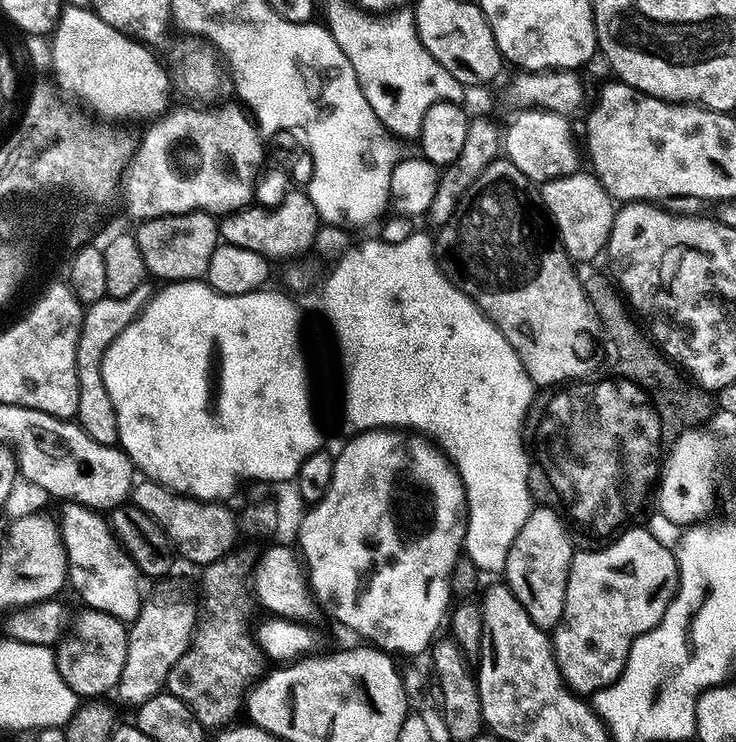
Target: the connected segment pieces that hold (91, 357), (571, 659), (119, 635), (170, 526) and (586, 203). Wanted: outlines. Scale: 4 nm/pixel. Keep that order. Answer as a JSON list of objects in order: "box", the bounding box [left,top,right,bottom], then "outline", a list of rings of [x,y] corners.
[{"box":[74,282,154,445],"outline":[[[146,282],[142,286],[138,286],[138,290],[134,290],[134,294],[126,294],[126,298],[103,296],[101,300],[87,305],[84,309],[82,330],[76,347],[78,410],[74,420],[80,425],[82,431],[90,434],[90,438],[94,438],[94,442],[119,445],[120,435],[118,434],[118,418],[114,410],[114,402],[110,402],[110,394],[106,394],[106,382],[102,382],[102,358],[106,354],[110,342],[114,342],[114,338],[118,338],[118,334],[122,334],[122,330],[126,330],[126,326],[130,326],[130,322],[135,320],[136,315],[142,311],[153,292],[154,288],[151,288],[151,283]]]},{"box":[550,528,680,698],"outline":[[[631,528],[621,531],[615,539],[608,542],[613,544],[608,544],[597,552],[576,550],[572,553],[562,618],[556,623],[550,639],[564,683],[584,698],[610,687],[620,677],[634,642],[642,634],[657,628],[680,585],[680,567],[676,564],[675,551],[671,547],[668,549],[654,533],[647,532],[644,528]]]},{"box":[55,607,128,698],"outline":[[[85,607],[76,617],[71,617],[70,627],[66,635],[55,645],[56,665],[58,674],[81,698],[100,698],[111,693],[117,682],[122,678],[122,666],[126,666],[126,646],[128,645],[128,628],[125,621],[114,618],[105,612],[99,612],[96,608]]]},{"box":[130,478,238,564],"outline":[[[147,478],[137,479],[133,483],[130,500],[142,510],[146,510],[146,514],[150,514],[150,518],[154,518],[158,526],[162,526],[162,530],[170,538],[173,549],[192,564],[213,564],[215,560],[224,559],[237,547],[238,516],[227,508],[227,503],[181,496],[156,480]]]},{"box":[538,170,617,261],"outline":[[[579,170],[541,183],[538,195],[573,261],[592,260],[607,249],[617,205],[591,171]]]}]

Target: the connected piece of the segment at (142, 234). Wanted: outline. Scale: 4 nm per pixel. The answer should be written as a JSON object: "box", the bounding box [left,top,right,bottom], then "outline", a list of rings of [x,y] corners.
{"box":[134,212,221,282],"outline":[[[187,212],[173,216],[159,216],[149,220],[141,220],[135,225],[134,235],[138,242],[138,250],[142,250],[142,262],[146,262],[148,276],[157,276],[160,282],[178,280],[204,280],[208,275],[211,255],[221,243],[220,225],[217,217],[210,212]]]}

